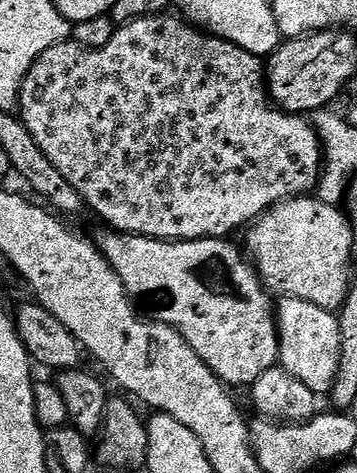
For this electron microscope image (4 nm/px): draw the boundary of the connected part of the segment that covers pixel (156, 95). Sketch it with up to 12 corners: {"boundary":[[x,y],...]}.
{"boundary":[[182,17],[57,42],[18,117],[112,231],[320,185],[265,66]]}

